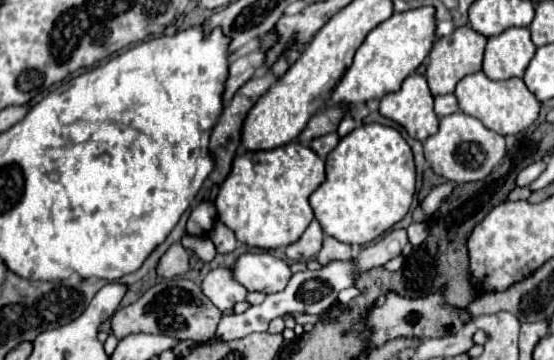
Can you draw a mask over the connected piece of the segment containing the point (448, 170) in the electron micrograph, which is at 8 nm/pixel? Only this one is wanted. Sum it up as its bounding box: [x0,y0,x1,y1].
[425,113,505,183]

